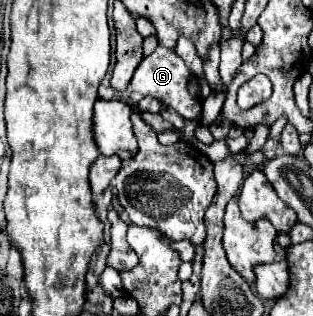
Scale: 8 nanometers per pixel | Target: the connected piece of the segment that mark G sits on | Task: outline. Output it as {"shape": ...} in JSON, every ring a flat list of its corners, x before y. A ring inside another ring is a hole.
{"shape":[[158,46,150,56,146,56,140,66,134,72,134,78,130,82,130,90,132,92,140,92,144,96,152,96,156,100,160,100,166,108,176,110,180,116,184,116,186,120,196,120,200,114,200,102,192,96,188,84,194,78,194,74,188,70,188,66,184,64,182,58,176,56,174,50,168,50,164,46]]}

